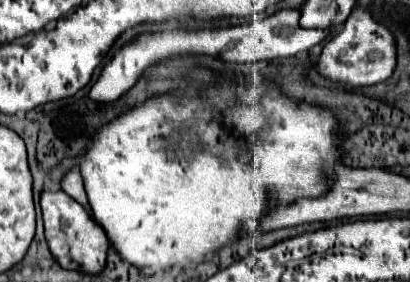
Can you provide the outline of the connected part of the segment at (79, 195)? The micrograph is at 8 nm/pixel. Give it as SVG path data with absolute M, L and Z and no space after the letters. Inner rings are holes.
M73 167L73 169L69 169L69 171L63 175L63 179L61 179L61 189L63 189L69 197L73 197L77 203L81 203L81 205L85 207L85 211L89 213L89 217L95 219L95 217L93 217L93 211L91 211L91 205L89 205L89 201L87 201L87 193L85 193L85 185L83 185L83 177L81 177L79 167Z

